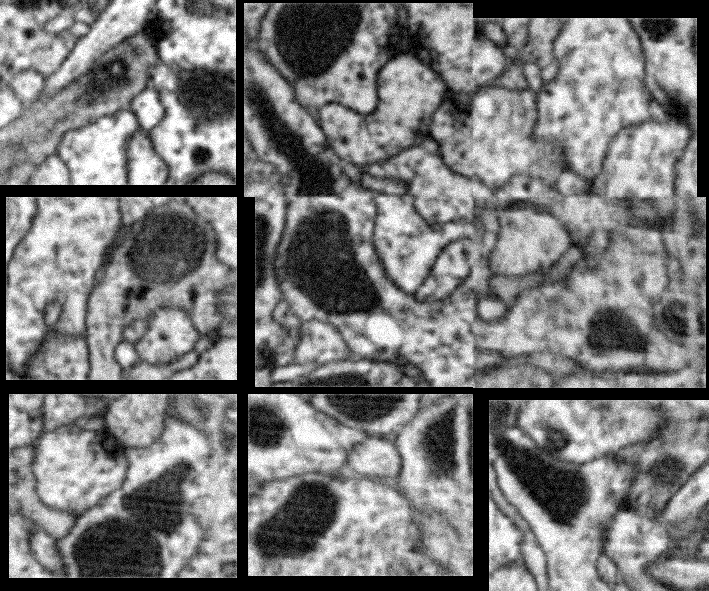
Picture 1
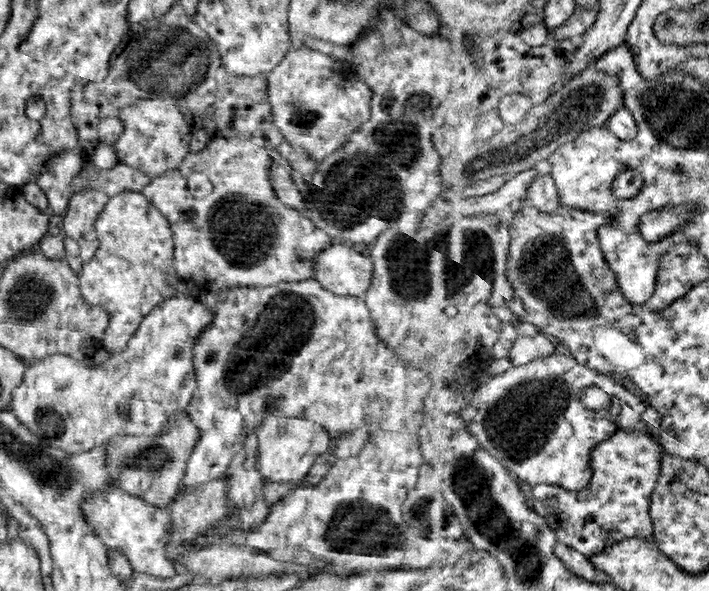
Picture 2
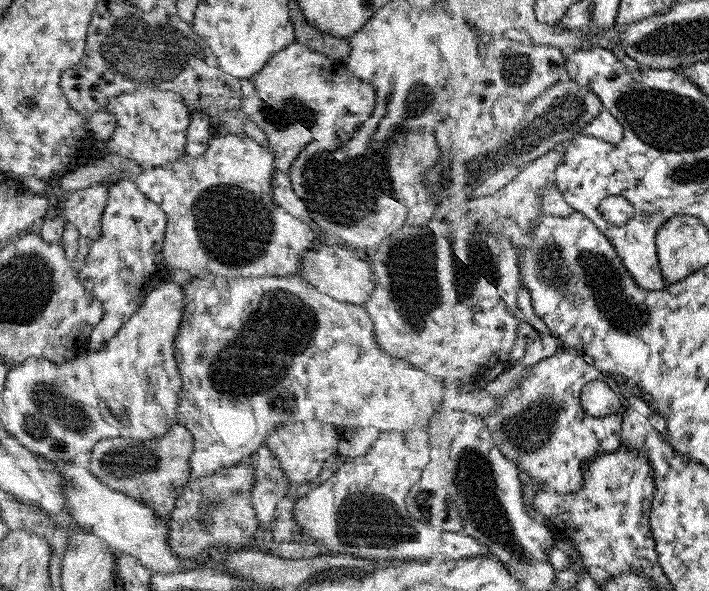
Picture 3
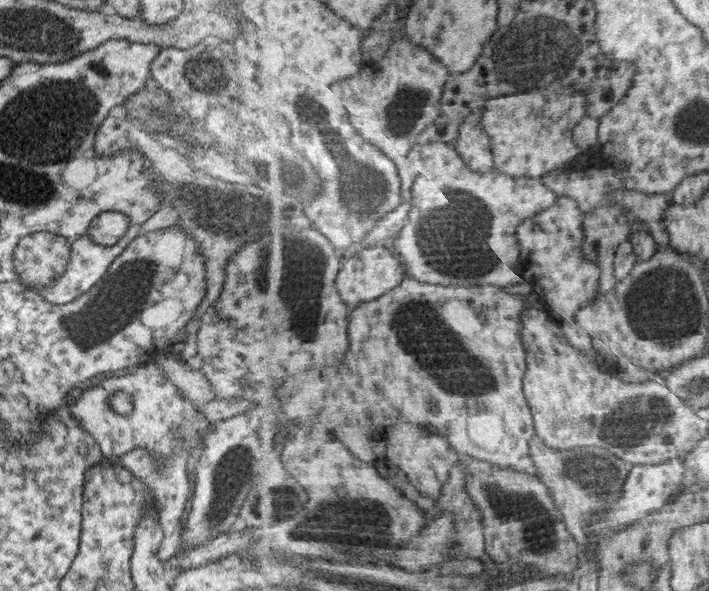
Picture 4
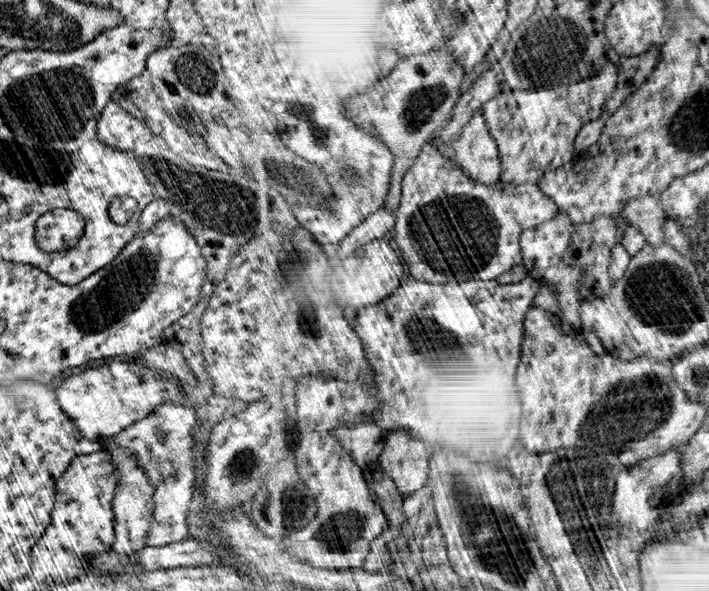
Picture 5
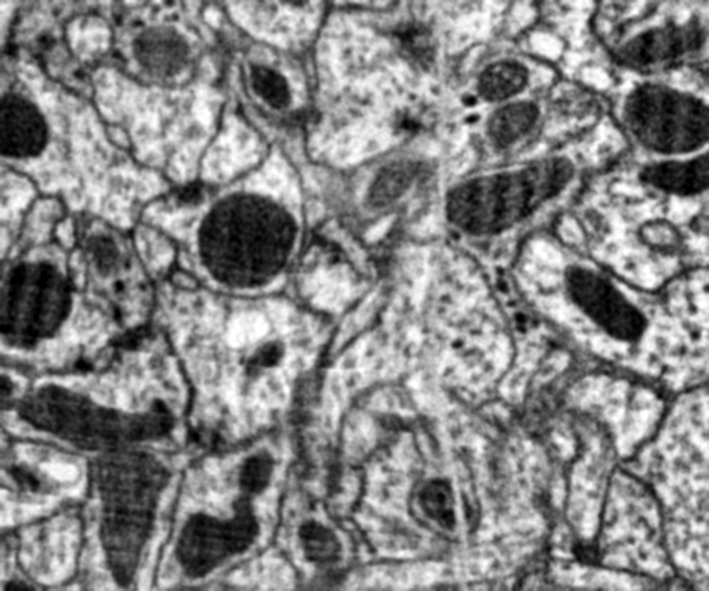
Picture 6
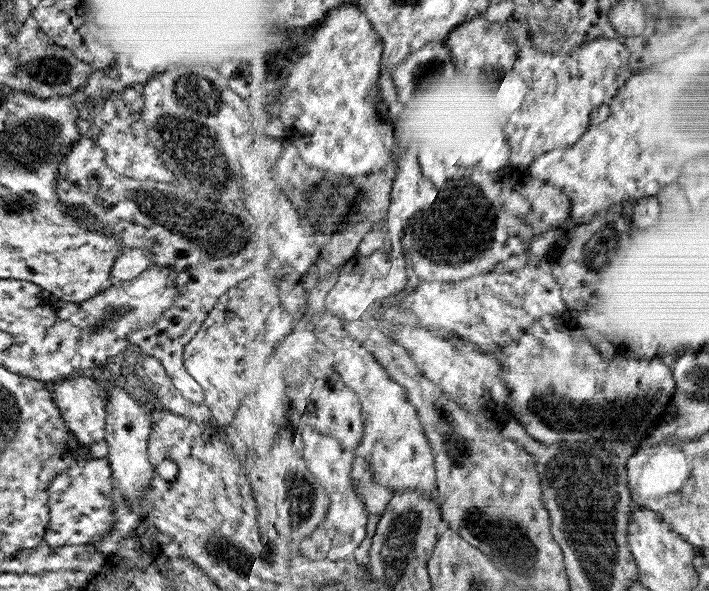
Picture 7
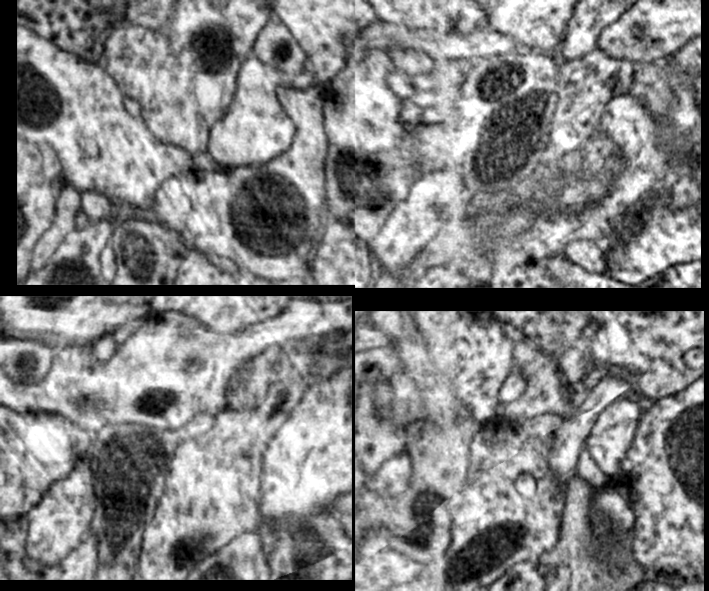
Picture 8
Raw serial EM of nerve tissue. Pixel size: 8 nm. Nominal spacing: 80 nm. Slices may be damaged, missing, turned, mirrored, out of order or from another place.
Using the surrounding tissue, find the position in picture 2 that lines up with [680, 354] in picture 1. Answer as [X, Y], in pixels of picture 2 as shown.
[422, 550]

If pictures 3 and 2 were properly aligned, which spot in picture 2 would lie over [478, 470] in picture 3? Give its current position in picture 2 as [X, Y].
[473, 471]

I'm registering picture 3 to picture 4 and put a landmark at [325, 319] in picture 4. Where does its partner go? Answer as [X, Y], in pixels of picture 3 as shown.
[389, 321]

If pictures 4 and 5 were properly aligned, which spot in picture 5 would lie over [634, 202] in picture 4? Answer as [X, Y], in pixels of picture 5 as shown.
[624, 206]

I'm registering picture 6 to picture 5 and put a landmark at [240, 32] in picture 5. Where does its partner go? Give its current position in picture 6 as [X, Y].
[451, 32]

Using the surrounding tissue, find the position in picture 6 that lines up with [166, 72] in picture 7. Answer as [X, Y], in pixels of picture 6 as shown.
[527, 60]

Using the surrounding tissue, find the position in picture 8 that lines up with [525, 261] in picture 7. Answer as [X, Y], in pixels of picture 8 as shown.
[205, 258]

